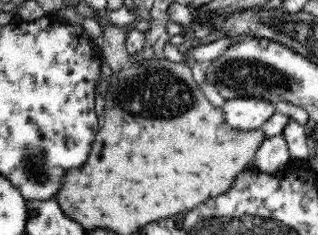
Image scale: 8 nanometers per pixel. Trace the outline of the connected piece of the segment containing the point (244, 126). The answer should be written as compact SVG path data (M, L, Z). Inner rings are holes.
M253 97L226 100L222 110L227 124L237 130L260 129L276 112L271 102Z

